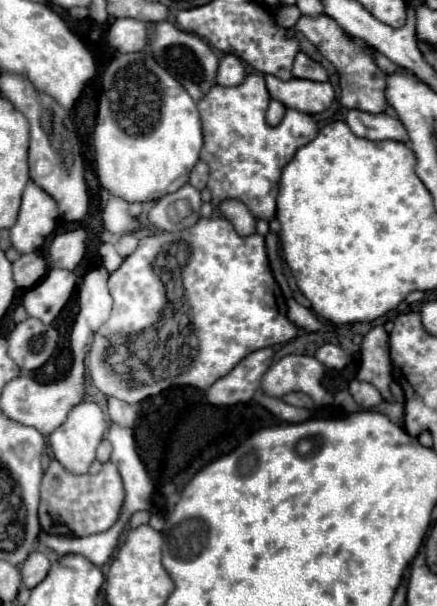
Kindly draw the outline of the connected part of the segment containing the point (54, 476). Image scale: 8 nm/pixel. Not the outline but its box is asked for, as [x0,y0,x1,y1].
[40,458,124,536]

